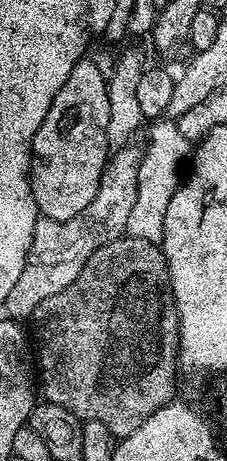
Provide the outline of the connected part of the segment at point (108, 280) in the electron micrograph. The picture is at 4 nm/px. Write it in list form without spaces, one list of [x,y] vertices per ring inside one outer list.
[[[124,235],[97,247],[97,251],[93,251],[93,255],[89,255],[85,267],[81,267],[81,275],[77,275],[77,279],[73,283],[69,283],[69,287],[65,287],[65,291],[45,299],[31,312],[29,325],[33,330],[34,352],[35,349],[39,352],[37,381],[41,386],[42,400],[57,403],[61,407],[65,407],[65,411],[73,411],[73,415],[77,415],[82,422],[105,423],[105,427],[109,427],[109,431],[117,439],[128,437],[130,433],[137,431],[137,427],[141,427],[141,423],[145,423],[145,419],[149,419],[149,415],[153,415],[161,407],[165,407],[176,396],[175,369],[177,373],[179,316],[175,306],[175,296],[171,294],[171,276],[167,270],[167,260],[163,255],[162,248],[154,241]]]

